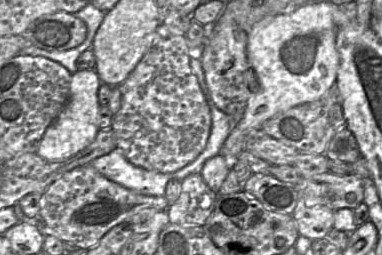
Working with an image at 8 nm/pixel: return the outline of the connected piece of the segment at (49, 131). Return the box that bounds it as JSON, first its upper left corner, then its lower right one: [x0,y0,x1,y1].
[36,69,102,161]

